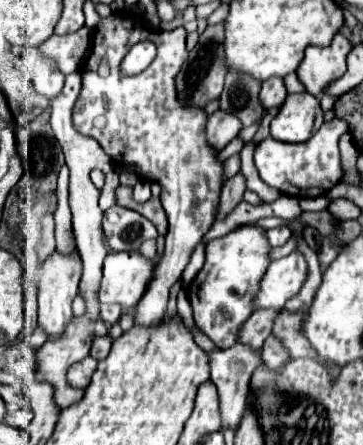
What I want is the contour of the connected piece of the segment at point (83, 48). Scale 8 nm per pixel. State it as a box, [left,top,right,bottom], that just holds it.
[38,27,90,75]

